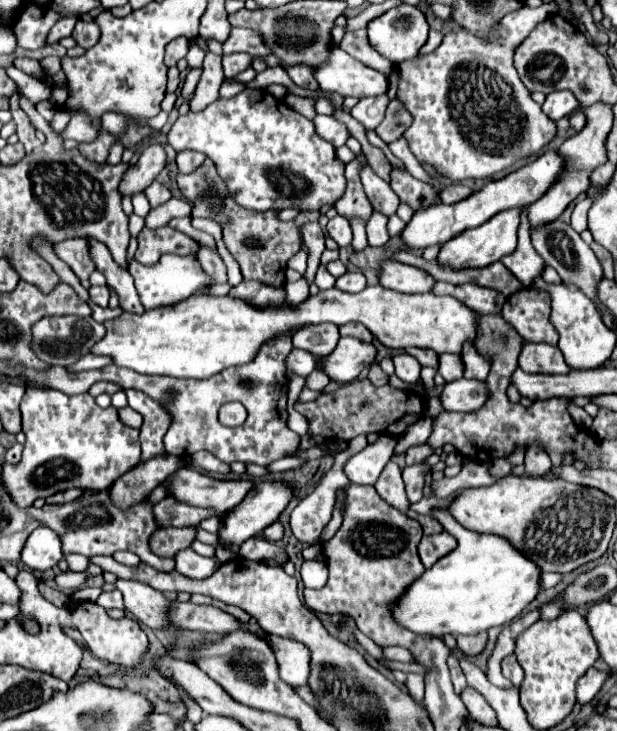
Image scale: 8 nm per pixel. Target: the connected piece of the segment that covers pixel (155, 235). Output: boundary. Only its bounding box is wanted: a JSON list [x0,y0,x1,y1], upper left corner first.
[134,226,198,264]

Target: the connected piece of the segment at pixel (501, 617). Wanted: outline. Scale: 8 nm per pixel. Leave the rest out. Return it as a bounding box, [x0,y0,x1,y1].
[394,508,540,636]

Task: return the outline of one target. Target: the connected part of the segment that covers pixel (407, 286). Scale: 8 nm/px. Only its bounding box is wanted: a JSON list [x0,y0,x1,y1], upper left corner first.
[380,260,434,294]

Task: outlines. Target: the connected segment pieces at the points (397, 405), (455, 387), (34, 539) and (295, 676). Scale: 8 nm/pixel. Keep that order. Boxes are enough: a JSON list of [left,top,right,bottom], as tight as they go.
[[294,380,424,440],[440,378,488,412],[22,528,62,570],[266,636,310,686]]

